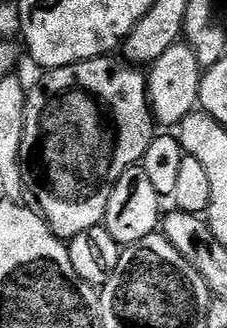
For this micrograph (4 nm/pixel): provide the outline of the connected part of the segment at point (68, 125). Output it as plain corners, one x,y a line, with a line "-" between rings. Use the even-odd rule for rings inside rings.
111,56
95,57
89,61
79,61
66,67
47,70
44,78
36,86
27,90
28,98
24,108
24,130
22,131
22,147
20,148
20,170
24,180
24,188
30,194
35,208
39,210
45,221
52,226
52,233
67,243
74,235
82,235
82,231
90,231
90,227
103,225
106,215
106,203
110,203
110,191
114,183
131,165
139,165
148,156
148,148
154,136
154,118
148,102
148,82
139,68
125,63
123,60
112,61

